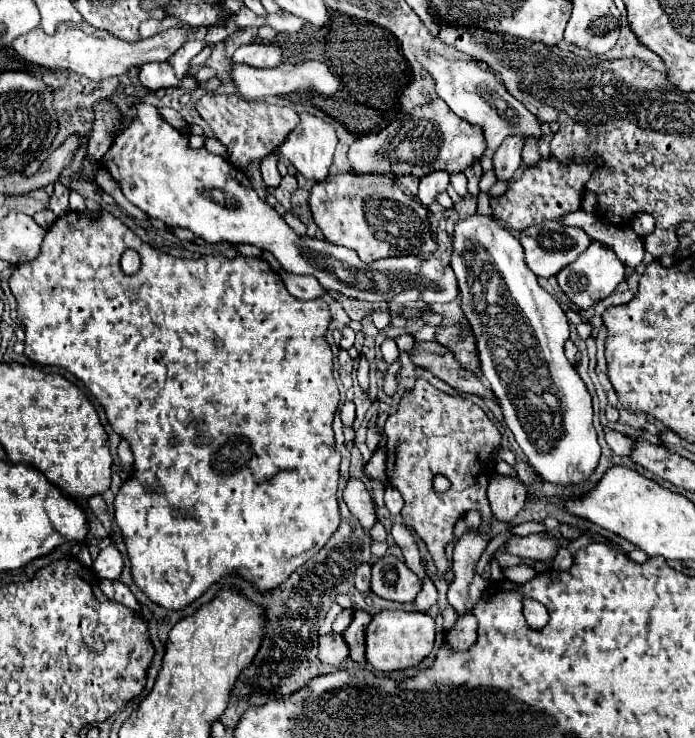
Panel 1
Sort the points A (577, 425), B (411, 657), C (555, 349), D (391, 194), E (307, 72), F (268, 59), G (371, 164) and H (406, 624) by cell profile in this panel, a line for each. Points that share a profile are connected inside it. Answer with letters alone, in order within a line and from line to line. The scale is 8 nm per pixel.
A C
B H
D
E
F
G

